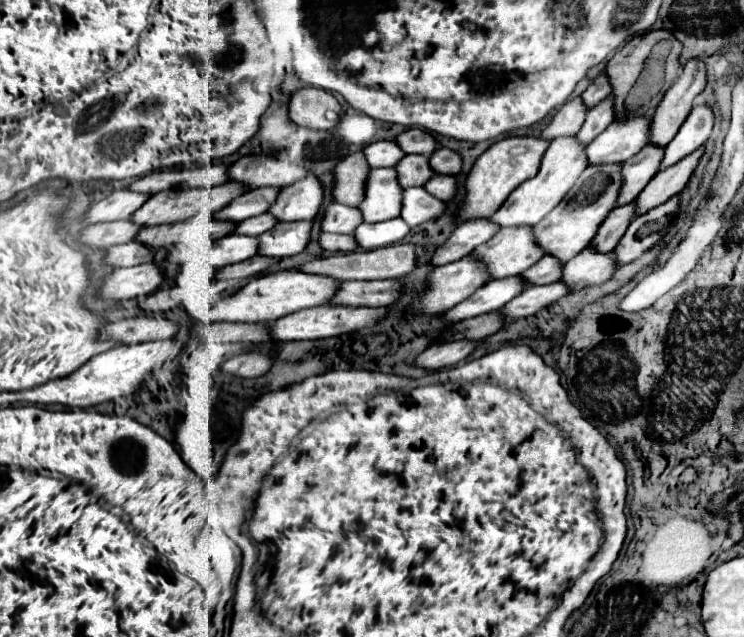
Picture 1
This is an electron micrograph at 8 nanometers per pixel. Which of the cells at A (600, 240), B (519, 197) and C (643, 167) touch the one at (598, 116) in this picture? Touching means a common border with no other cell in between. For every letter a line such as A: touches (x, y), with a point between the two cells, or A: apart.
A: apart
B: touches (579, 141)
C: apart

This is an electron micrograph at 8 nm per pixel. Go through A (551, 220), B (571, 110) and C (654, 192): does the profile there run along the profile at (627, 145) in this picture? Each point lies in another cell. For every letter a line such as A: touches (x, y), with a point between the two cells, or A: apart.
A: touches (604, 164)
B: apart
C: apart

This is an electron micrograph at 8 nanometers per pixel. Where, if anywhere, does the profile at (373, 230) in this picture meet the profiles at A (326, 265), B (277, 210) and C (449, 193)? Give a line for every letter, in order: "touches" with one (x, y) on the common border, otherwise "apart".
A: touches (380, 247)
B: apart
C: apart

